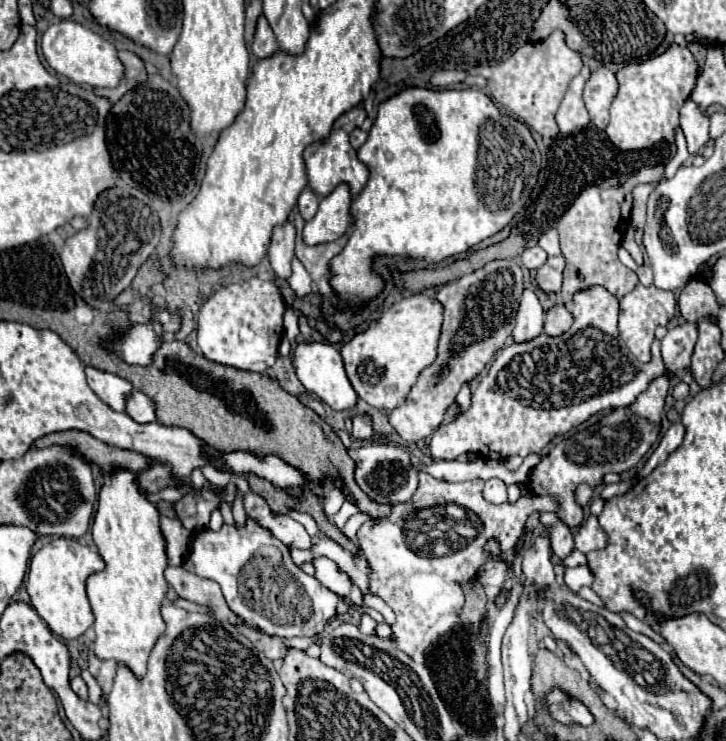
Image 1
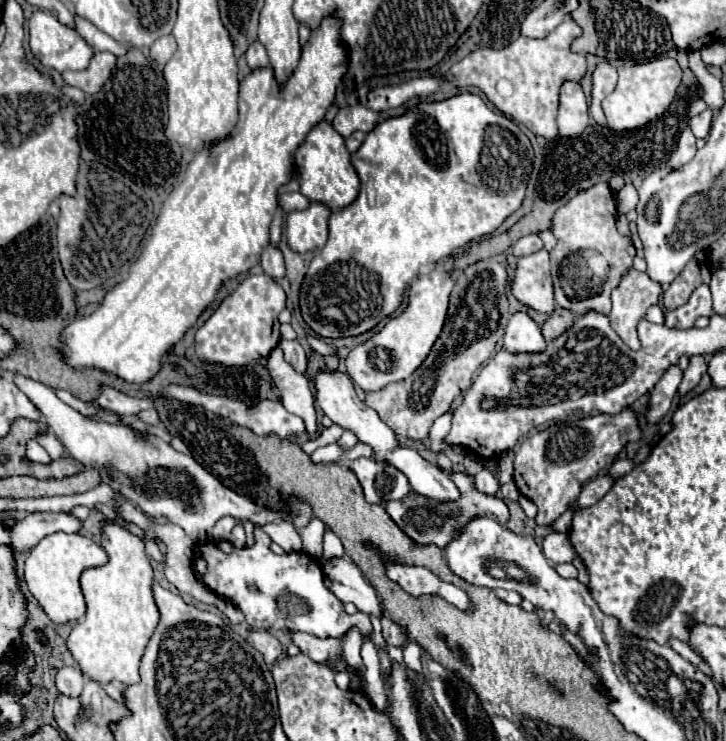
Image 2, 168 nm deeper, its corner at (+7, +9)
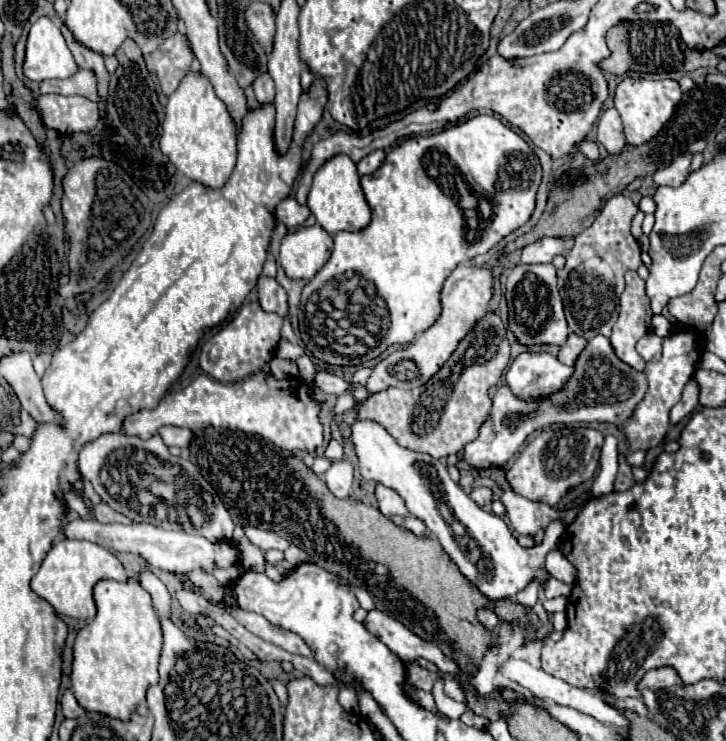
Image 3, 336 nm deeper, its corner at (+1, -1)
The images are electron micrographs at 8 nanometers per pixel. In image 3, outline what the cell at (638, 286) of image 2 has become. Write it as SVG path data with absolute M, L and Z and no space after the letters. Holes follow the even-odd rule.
M633 270L627 272L625 282L627 286L621 294L619 320L615 322L609 340L617 358L621 358L621 362L631 366L633 370L641 372L645 368L645 360L637 354L635 344L641 336L645 336L651 330L653 314L651 314L649 298L645 294L645 282L639 278L639 274Z

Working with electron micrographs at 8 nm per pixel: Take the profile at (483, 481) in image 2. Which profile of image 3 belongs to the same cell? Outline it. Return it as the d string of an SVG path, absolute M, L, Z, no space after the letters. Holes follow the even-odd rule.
M485 486L475 488L469 496L471 496L471 500L473 500L477 506L481 506L481 508L489 508L489 506L491 506L491 490L485 488Z

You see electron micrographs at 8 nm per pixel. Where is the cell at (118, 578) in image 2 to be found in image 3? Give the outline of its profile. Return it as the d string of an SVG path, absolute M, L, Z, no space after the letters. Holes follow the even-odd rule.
M129 578L127 582L115 580L101 580L95 586L95 602L97 602L97 616L79 630L75 640L75 660L73 660L73 694L81 708L87 712L99 712L109 718L129 720L137 704L145 698L145 692L151 684L157 684L157 666L159 654L163 646L161 624L153 610L149 594L139 586L137 578Z

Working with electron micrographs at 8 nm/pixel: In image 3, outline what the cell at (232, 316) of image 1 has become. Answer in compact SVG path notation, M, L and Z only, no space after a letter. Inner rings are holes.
M257 302L245 304L225 328L221 328L215 336L211 336L203 344L199 364L211 378L215 378L219 382L241 380L241 378L261 370L273 358L275 348L281 338L281 326L283 326L281 316L263 312Z

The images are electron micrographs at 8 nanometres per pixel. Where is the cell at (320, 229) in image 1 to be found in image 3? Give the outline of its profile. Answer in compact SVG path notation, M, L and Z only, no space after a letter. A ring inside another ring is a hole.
M315 224L283 238L279 264L283 266L287 278L311 280L329 260L331 250L333 238L319 224Z

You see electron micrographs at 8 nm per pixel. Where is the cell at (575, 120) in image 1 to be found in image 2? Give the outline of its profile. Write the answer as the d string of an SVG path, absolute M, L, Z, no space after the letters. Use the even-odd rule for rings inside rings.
M565 80L559 92L559 112L557 112L557 126L561 136L579 136L587 124L587 100L581 88L581 82Z

